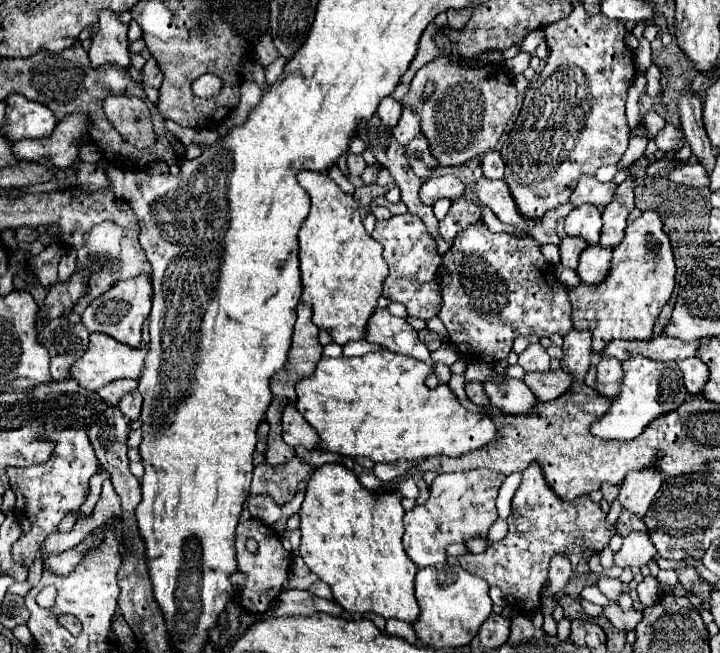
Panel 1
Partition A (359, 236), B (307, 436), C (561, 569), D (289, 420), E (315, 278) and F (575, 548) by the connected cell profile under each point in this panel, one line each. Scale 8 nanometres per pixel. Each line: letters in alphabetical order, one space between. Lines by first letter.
A E
B D
C
F

